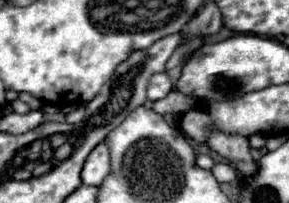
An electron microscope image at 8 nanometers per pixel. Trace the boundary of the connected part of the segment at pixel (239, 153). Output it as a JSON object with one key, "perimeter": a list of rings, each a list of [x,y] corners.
{"perimeter":[[[213,128],[207,136],[207,146],[211,150],[215,150],[217,154],[225,156],[227,160],[231,160],[239,172],[239,176],[249,176],[255,172],[257,164],[251,158],[251,146],[249,146],[249,138],[239,136],[239,134],[225,134],[217,128]]]}

